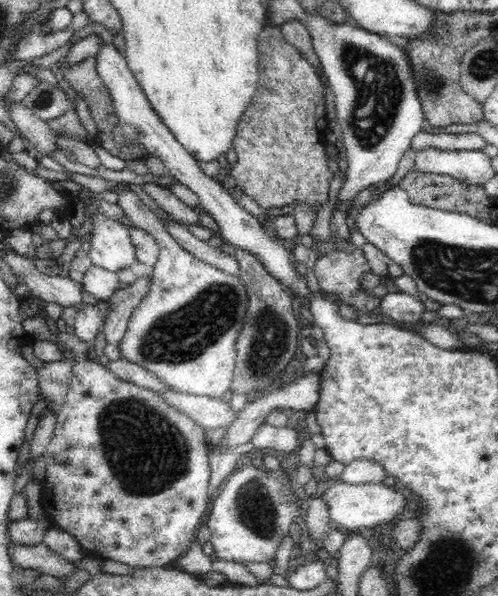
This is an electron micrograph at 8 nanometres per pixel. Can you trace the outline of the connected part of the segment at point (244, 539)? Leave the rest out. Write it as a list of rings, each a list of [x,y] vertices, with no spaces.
[[[254,466],[235,469],[221,485],[220,493],[216,495],[210,517],[208,517],[208,527],[211,531],[209,540],[212,543],[213,552],[208,555],[210,562],[232,561],[238,565],[245,566],[252,563],[268,563],[272,567],[271,561],[276,557],[276,552],[287,536],[291,526],[301,518],[301,504],[294,496],[290,486],[280,476],[270,478],[266,476],[264,470],[254,468]]]

